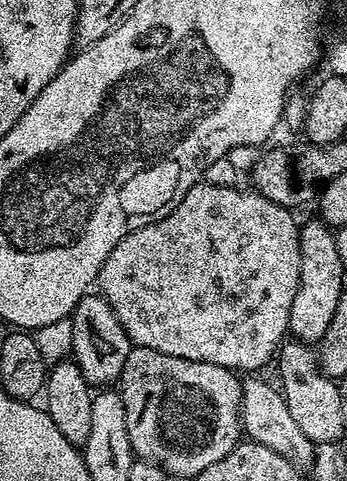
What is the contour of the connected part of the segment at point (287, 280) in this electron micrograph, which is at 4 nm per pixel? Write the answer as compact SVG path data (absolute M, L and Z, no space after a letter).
M207 182L196 184L186 194L186 198L182 198L182 202L178 202L178 206L174 206L174 210L166 214L166 218L162 218L157 224L134 230L129 236L122 238L122 242L118 242L114 250L110 250L110 258L106 258L106 262L100 267L98 292L106 298L106 302L110 302L114 314L118 314L118 322L122 322L126 334L132 339L135 347L158 350L174 358L210 362L223 368L231 368L240 374L252 374L255 373L252 372L255 368L260 368L271 360L273 363L274 357L289 335L290 306L294 306L294 294L298 294L302 266L300 224L292 217L295 215L289 209L278 206L278 202L272 202L258 191L247 191L243 192L240 188L223 188L220 184L207 184Z

